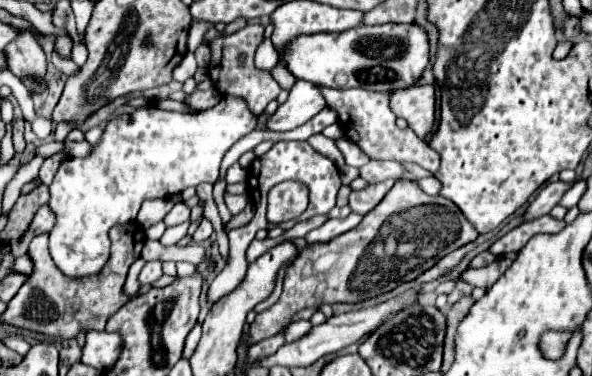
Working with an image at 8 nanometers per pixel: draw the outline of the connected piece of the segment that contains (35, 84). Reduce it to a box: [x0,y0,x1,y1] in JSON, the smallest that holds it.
[20,76,46,96]

